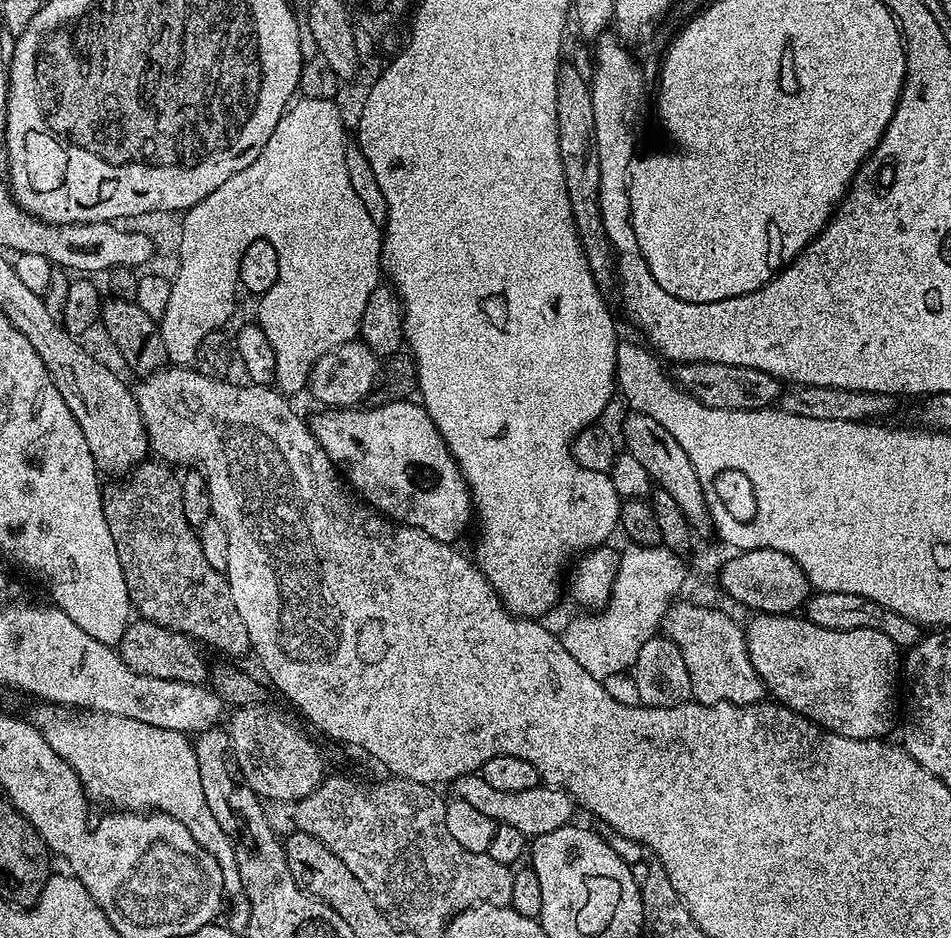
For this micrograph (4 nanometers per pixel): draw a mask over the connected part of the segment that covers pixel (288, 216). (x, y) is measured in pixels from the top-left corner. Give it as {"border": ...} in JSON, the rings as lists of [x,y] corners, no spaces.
{"border":[[[316,96],[310,97],[309,100],[299,100],[297,99],[289,107],[283,118],[278,122],[278,126],[274,126],[274,134],[270,134],[270,142],[266,142],[262,154],[258,154],[258,158],[254,158],[254,162],[250,162],[250,166],[246,166],[246,170],[238,170],[238,174],[234,174],[234,178],[226,178],[226,182],[222,182],[222,186],[218,186],[218,190],[214,190],[214,194],[206,194],[206,198],[202,198],[202,202],[198,202],[193,208],[187,209],[183,213],[181,268],[178,270],[177,276],[171,279],[170,302],[166,302],[166,314],[158,322],[158,340],[164,343],[164,352],[172,359],[169,361],[173,365],[191,365],[196,359],[198,342],[202,342],[202,338],[206,338],[206,334],[225,327],[224,323],[228,320],[228,311],[232,308],[232,287],[236,288],[240,283],[239,262],[242,261],[242,254],[245,253],[246,248],[255,240],[268,240],[273,244],[278,254],[277,281],[264,294],[268,300],[265,300],[262,295],[258,300],[258,306],[268,308],[268,316],[264,316],[258,323],[260,327],[268,324],[268,329],[264,332],[268,335],[269,342],[273,346],[274,358],[276,359],[275,383],[285,393],[296,392],[300,387],[303,389],[307,385],[308,374],[318,362],[318,358],[322,358],[322,354],[348,343],[349,340],[357,339],[362,310],[366,310],[366,302],[370,302],[370,294],[382,280],[382,269],[380,267],[382,228],[381,225],[371,220],[370,214],[366,214],[358,194],[354,194],[354,186],[350,186],[350,174],[346,174],[346,154],[344,153],[346,147],[344,120],[340,117],[339,110],[330,101],[319,100]]]}

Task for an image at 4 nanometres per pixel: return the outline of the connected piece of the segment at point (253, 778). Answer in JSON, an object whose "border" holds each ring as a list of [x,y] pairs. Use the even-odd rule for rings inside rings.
{"border":[[[268,702],[241,704],[226,720],[226,731],[232,742],[232,757],[238,762],[246,782],[257,796],[268,800],[295,802],[310,794],[326,775],[320,748],[291,720]]]}

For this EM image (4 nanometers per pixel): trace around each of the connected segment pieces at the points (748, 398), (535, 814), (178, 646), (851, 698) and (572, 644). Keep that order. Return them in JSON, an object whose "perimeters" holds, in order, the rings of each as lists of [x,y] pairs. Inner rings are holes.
{"perimeters":[[[[694,362],[679,365],[675,370],[677,372],[674,372],[674,379],[677,385],[690,393],[694,399],[711,408],[754,412],[757,408],[775,405],[782,396],[782,391],[780,392],[782,381],[777,376],[771,376],[750,366],[734,366],[722,362]]],[[[479,774],[459,776],[456,780],[451,781],[450,788],[456,791],[453,792],[455,799],[466,802],[466,806],[474,806],[474,810],[478,810],[481,814],[486,814],[486,818],[496,821],[497,825],[514,826],[525,838],[535,838],[542,834],[550,834],[550,830],[558,830],[573,819],[572,808],[574,809],[574,801],[568,793],[560,788],[537,786],[530,790],[503,792],[502,790],[494,790],[494,786],[490,786],[490,782],[486,782],[484,777]]],[[[136,618],[129,623],[127,630],[122,634],[118,651],[126,666],[130,666],[130,670],[138,674],[187,684],[204,684],[210,676],[210,664],[204,661],[199,647],[201,648],[201,645],[185,633],[163,628],[153,620]]],[[[757,611],[752,617],[753,620],[744,628],[744,641],[750,662],[754,662],[754,670],[773,701],[813,720],[827,732],[842,734],[846,738],[879,740],[889,735],[887,732],[891,730],[892,723],[898,720],[896,684],[898,688],[898,673],[902,668],[902,656],[893,640],[886,638],[879,628],[828,630],[800,614]]],[[[621,551],[608,603],[595,614],[574,617],[564,632],[559,633],[560,641],[570,650],[570,658],[595,680],[602,682],[610,678],[610,674],[628,672],[636,663],[638,650],[646,646],[651,636],[657,635],[667,611],[670,598],[660,596],[664,588],[652,588],[652,568],[648,568],[644,560],[648,560],[648,556],[640,556],[640,552]],[[644,572],[648,572],[648,580],[644,580]]]]}

